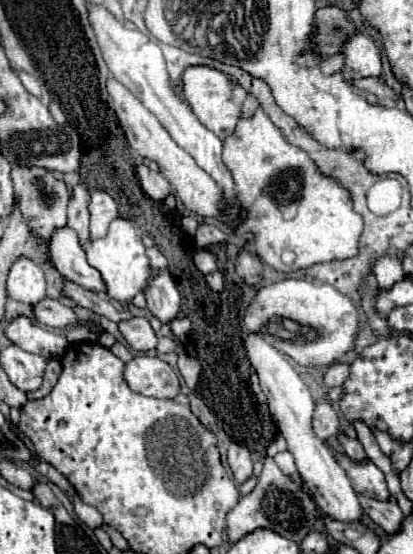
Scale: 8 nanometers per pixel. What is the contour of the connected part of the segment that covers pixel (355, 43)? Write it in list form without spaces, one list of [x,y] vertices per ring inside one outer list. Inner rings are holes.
[[[357,32],[345,42],[345,68],[343,72],[349,78],[367,78],[381,76],[381,54],[373,38]]]

